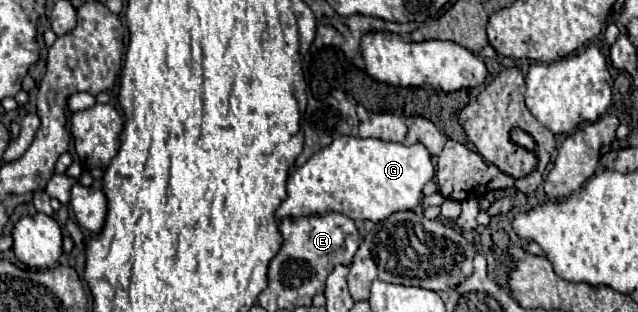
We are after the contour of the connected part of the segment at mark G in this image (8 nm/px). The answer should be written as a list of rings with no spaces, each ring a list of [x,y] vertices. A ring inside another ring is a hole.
[[[340,137],[334,139],[320,153],[310,157],[302,167],[296,168],[288,177],[288,197],[276,211],[278,219],[284,217],[304,217],[304,215],[324,215],[324,213],[342,213],[350,219],[362,221],[382,221],[396,211],[412,211],[422,201],[424,185],[434,177],[434,165],[430,153],[422,143],[404,145],[390,143],[382,139],[360,139],[360,137]]]

